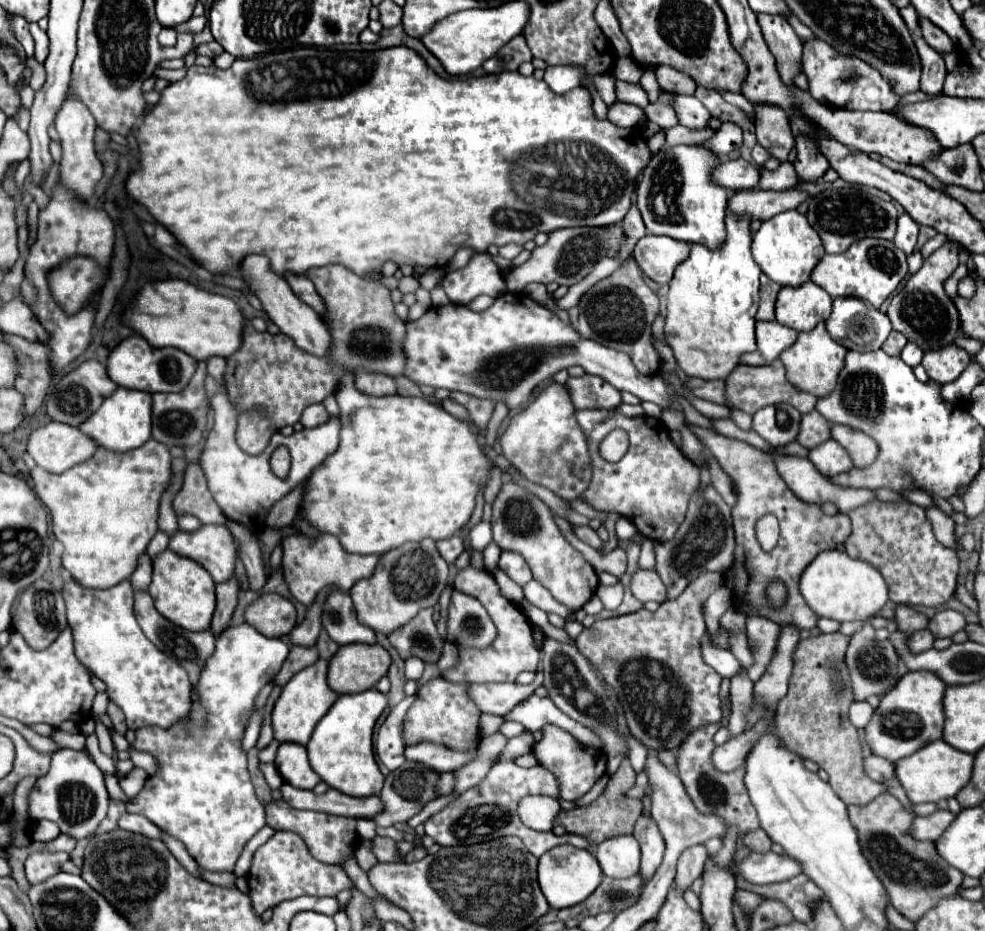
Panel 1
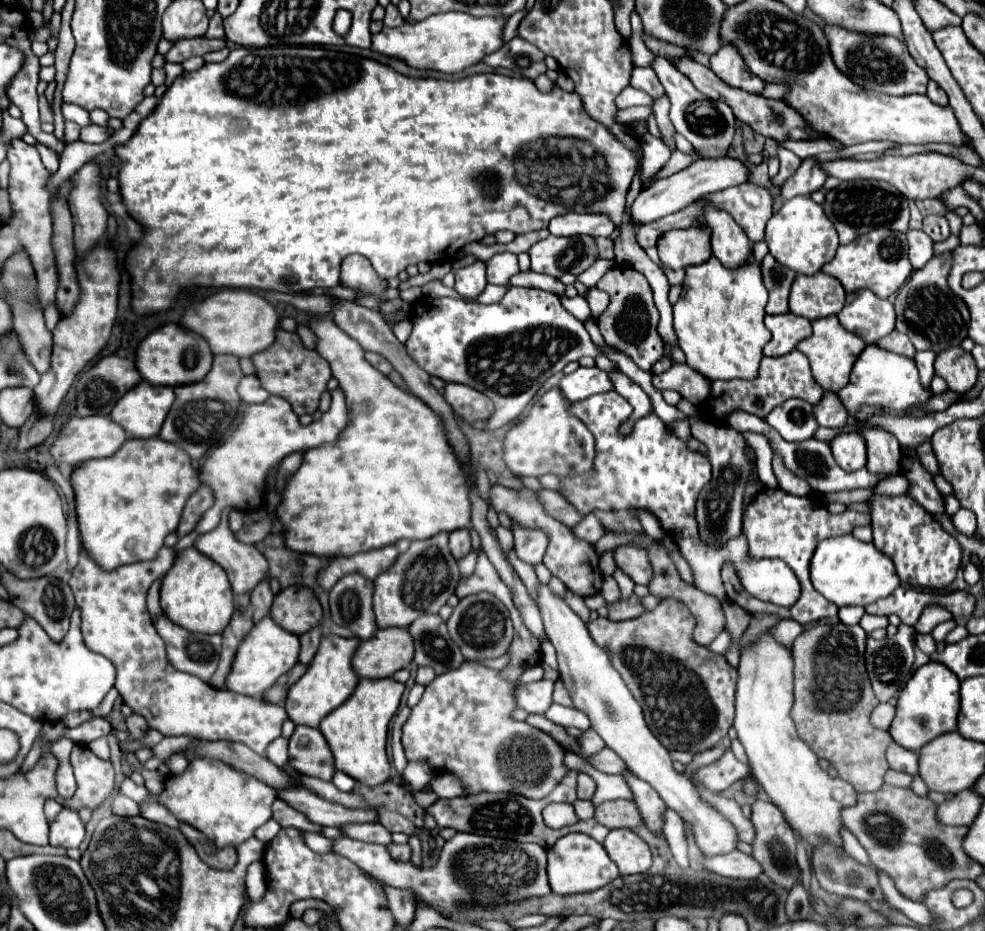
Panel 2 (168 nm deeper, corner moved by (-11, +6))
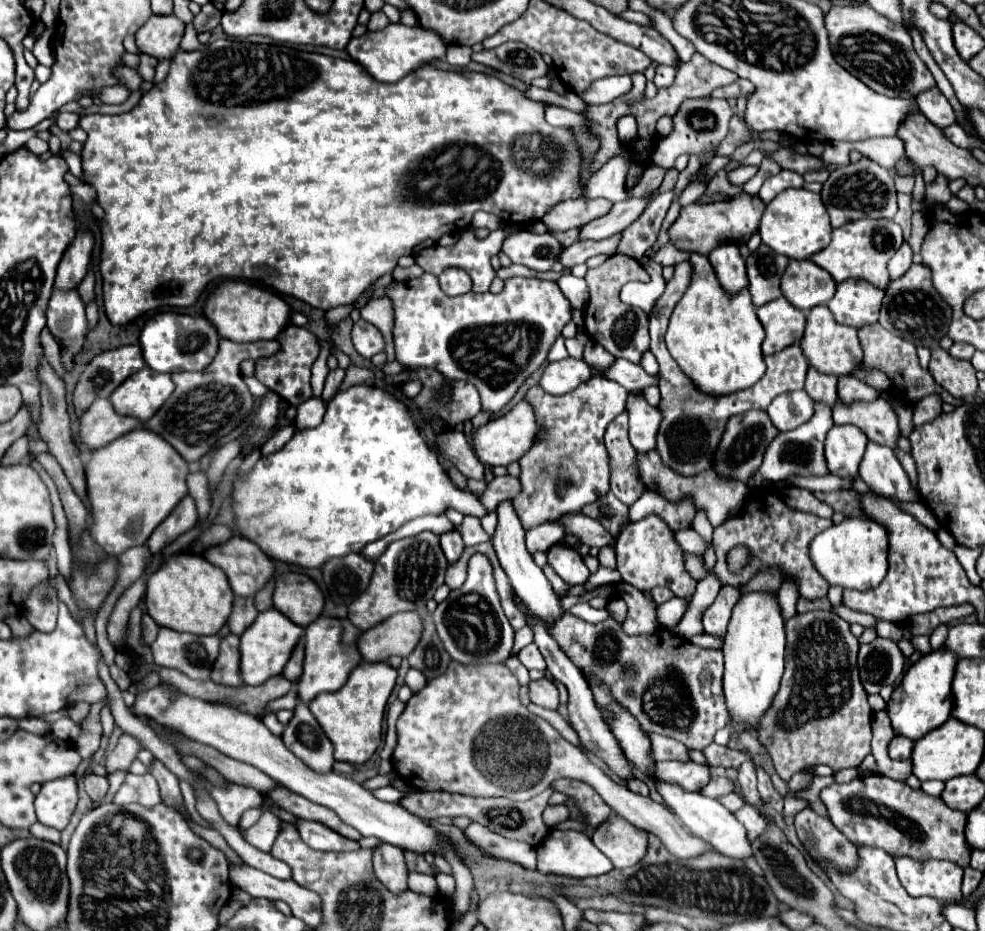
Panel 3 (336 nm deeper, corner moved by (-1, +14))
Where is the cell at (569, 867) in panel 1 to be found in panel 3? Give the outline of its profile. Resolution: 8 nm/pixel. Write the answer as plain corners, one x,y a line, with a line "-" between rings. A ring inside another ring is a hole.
550,830
550,836
538,846
538,870
542,874
570,876
570,878
590,878
600,876
612,870
612,862
592,844
592,840
584,832
576,830

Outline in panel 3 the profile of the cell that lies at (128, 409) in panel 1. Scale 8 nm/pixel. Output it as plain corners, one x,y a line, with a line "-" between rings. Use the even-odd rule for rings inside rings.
142,368
112,392
110,402
118,414
132,416
144,424
158,412
172,392
174,382
170,374
158,374
150,368

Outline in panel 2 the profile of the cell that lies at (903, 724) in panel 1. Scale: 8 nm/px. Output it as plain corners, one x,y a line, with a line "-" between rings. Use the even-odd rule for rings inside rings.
928,662
920,666
908,680
898,696
896,716
890,726
890,736
896,744
908,750
920,750
932,738
956,730
956,718
960,712
960,680
944,664

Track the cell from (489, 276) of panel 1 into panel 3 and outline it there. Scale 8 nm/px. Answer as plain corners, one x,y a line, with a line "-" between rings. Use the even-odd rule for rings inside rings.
446,268
440,274
440,288
448,296
460,296
472,290
472,280
462,268

